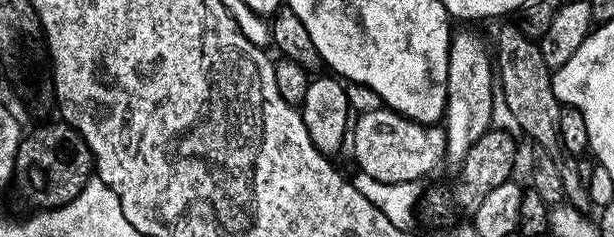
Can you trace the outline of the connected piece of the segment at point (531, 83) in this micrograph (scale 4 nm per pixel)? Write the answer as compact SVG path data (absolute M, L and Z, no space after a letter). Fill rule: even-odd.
M516 25L502 27L498 31L498 55L496 51L496 83L500 88L500 98L512 109L512 117L516 117L516 125L521 134L531 139L534 147L543 147L556 161L556 169L560 169L560 181L564 181L565 202L569 206L586 209L591 206L586 188L586 180L578 172L578 159L564 149L564 141L560 137L560 113L563 104L559 103L554 92L552 69L544 61L541 46L535 40L524 37Z

